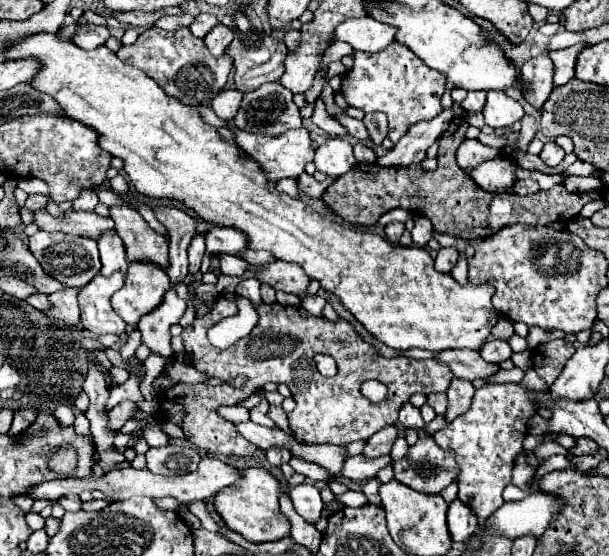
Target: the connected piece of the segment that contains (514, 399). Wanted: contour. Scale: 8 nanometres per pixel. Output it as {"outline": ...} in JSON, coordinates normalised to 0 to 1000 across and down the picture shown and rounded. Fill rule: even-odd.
{"outline":[[[878,676],[878,683],[859,683],[851,691],[798,691],[780,705],[777,727],[764,748],[750,748],[744,763],[711,781],[724,806],[744,813],[754,838],[754,896],[783,924],[787,942],[829,903],[823,885],[839,867],[846,824],[859,813],[865,752],[882,741],[865,712],[865,701],[895,698],[898,691],[885,676]]]}

